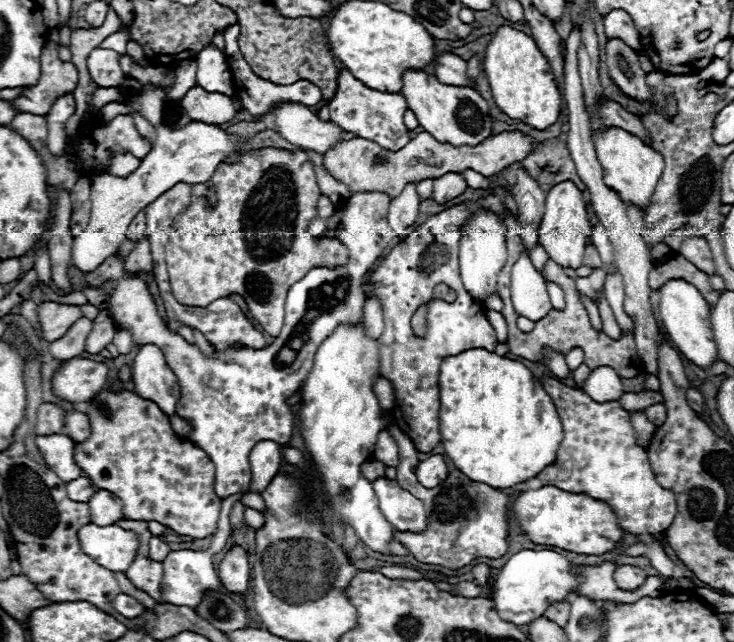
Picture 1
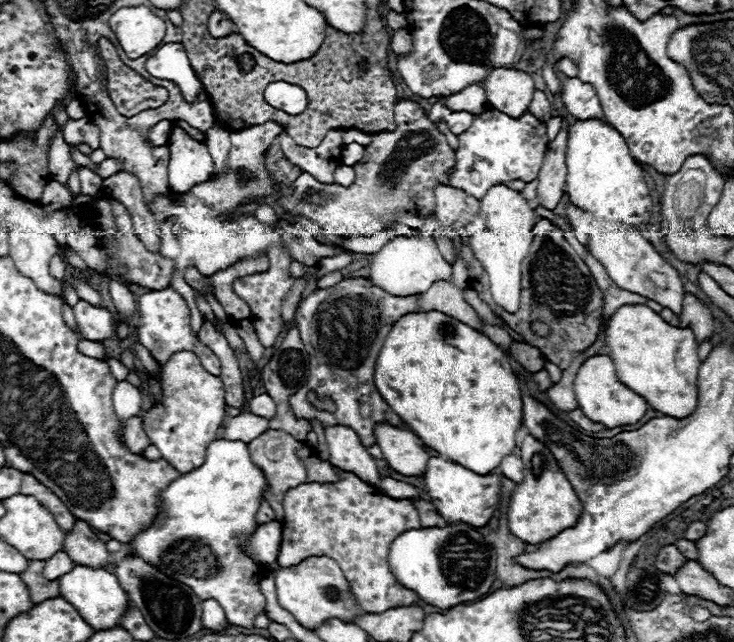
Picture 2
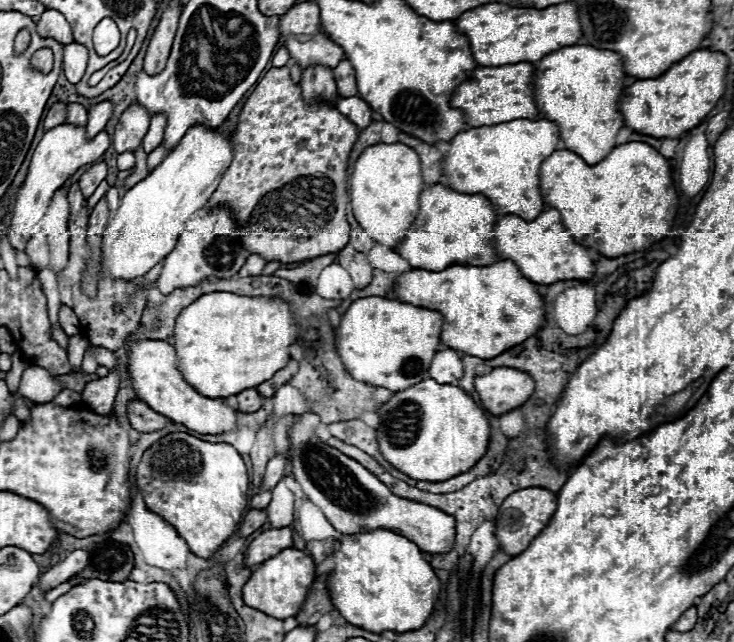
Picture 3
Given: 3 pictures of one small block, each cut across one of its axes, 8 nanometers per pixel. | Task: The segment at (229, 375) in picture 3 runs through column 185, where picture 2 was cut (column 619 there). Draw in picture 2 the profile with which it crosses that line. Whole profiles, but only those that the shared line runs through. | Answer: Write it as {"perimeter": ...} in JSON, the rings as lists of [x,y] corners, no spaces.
{"perimeter":[[[622,306],[606,324],[606,348],[620,382],[642,394],[652,410],[686,418],[698,406],[698,342],[690,328],[674,328],[648,306]]]}

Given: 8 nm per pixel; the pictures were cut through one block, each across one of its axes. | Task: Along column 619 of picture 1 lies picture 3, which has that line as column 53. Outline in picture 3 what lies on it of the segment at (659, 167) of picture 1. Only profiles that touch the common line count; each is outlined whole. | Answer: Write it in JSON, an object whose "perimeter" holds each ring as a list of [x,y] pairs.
{"perimeter":[[[60,124],[52,130],[48,130],[44,134],[44,138],[40,140],[38,148],[34,150],[30,168],[28,168],[28,176],[24,180],[24,184],[20,186],[18,194],[16,194],[16,202],[12,208],[12,224],[10,230],[6,234],[8,242],[12,244],[14,250],[24,252],[26,242],[30,240],[30,236],[36,232],[36,224],[40,222],[40,218],[44,216],[54,192],[58,188],[64,186],[64,182],[78,172],[82,166],[96,162],[110,146],[110,136],[102,130],[98,132],[94,138],[86,136],[86,126],[74,126],[74,124]]]}

